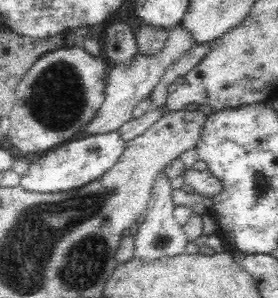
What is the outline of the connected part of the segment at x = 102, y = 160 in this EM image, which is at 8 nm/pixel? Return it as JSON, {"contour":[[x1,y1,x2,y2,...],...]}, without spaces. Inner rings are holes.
{"contour":[[118,130,110,133,92,134,88,137,72,139,34,158,30,158,30,168,22,176,20,186,29,192,65,192,78,189,99,179,112,169,124,153,126,143]]}

